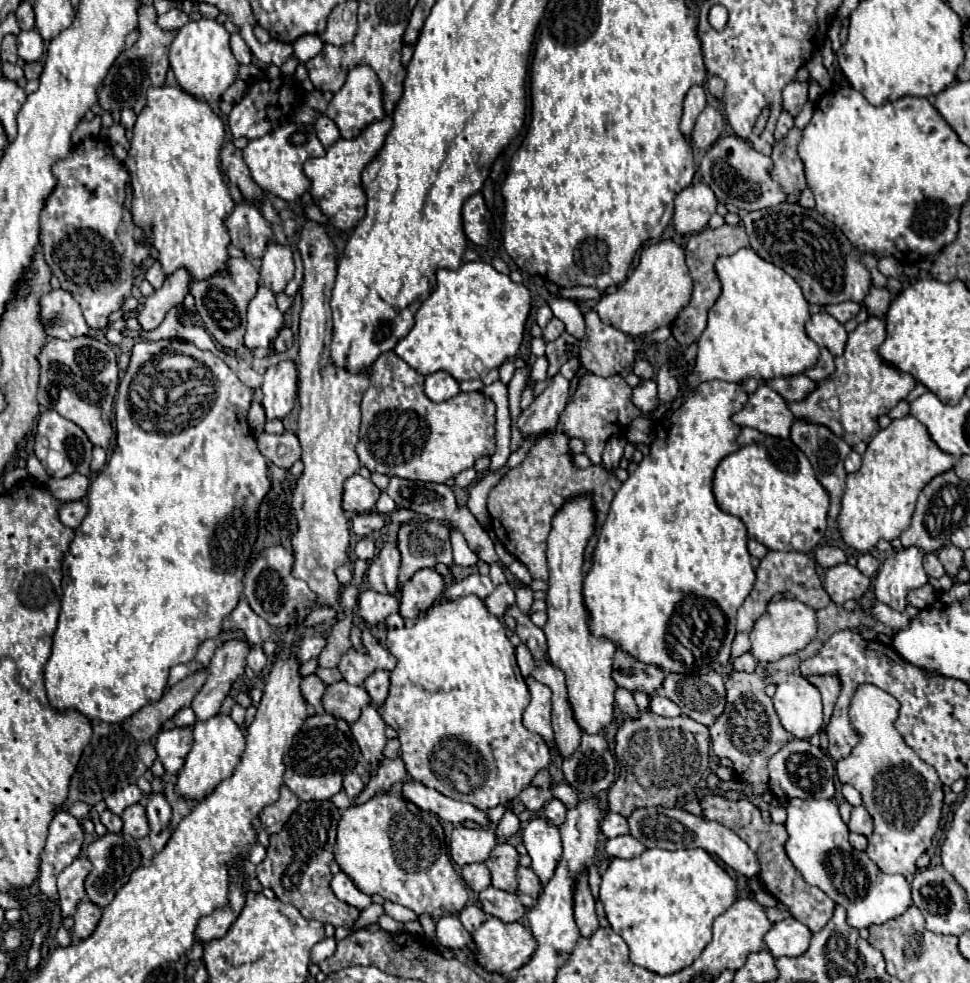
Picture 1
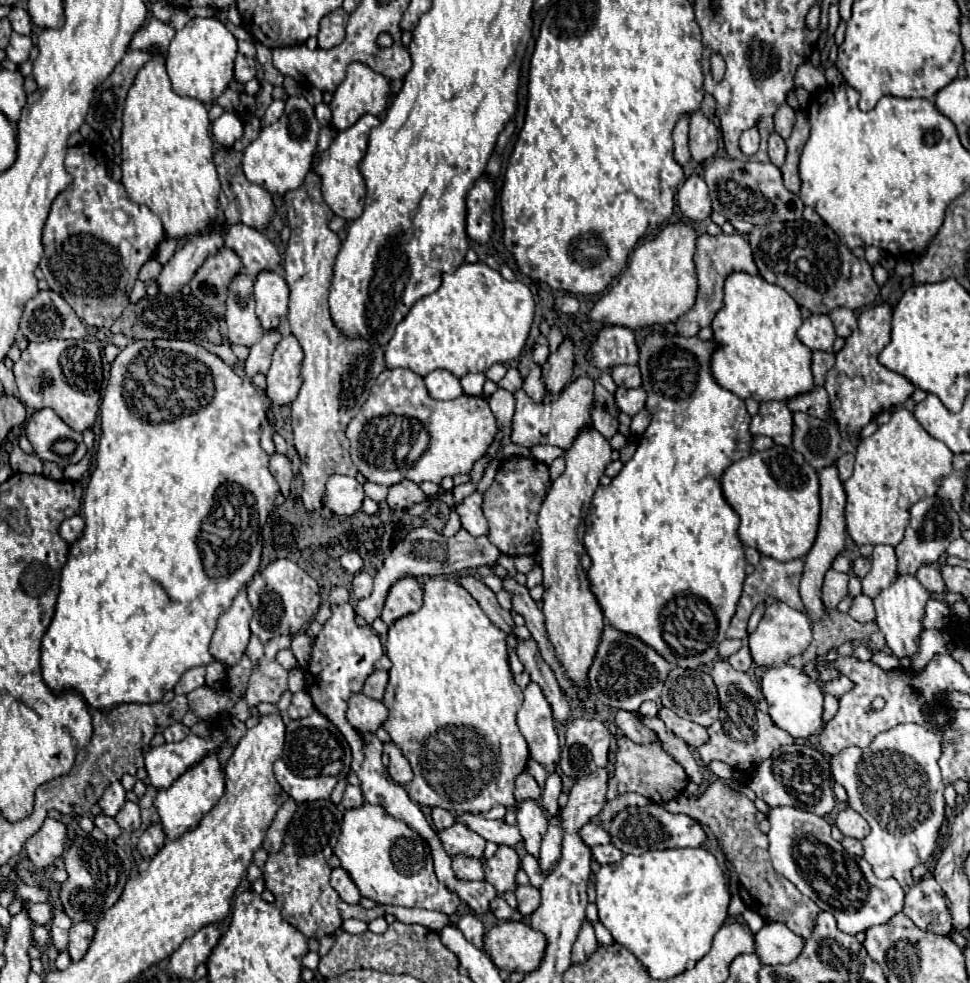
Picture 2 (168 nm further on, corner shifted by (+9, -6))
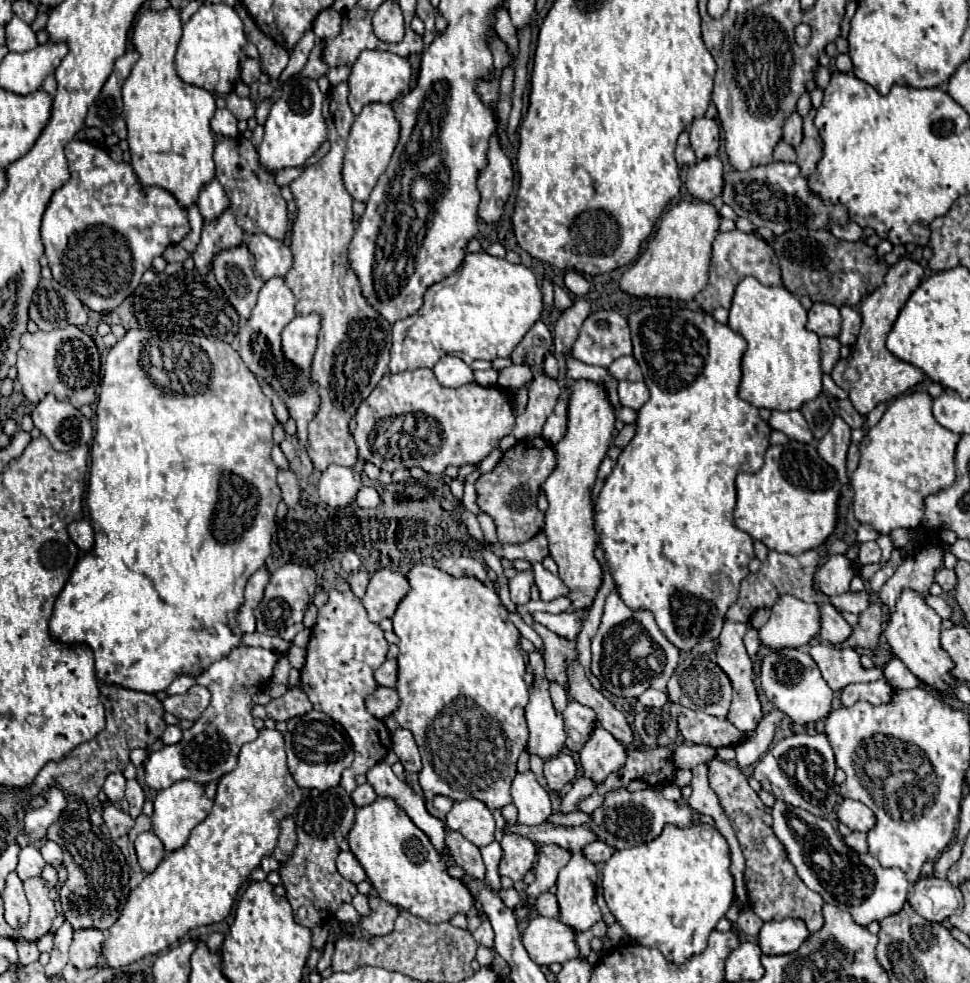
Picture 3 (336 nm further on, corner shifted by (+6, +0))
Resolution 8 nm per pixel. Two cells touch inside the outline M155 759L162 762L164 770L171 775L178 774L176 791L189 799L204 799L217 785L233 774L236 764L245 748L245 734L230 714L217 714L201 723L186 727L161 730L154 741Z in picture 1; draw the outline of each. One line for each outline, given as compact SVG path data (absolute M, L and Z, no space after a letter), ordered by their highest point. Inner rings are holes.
M217 714L201 723L195 722L192 728L192 747L178 774L175 789L189 799L201 800L233 774L245 748L245 734L243 728L234 722L230 714Z
M174 727L174 729L161 730L154 741L153 747L156 746L155 759L162 762L164 770L171 775L181 772L188 752L193 743L193 728Z

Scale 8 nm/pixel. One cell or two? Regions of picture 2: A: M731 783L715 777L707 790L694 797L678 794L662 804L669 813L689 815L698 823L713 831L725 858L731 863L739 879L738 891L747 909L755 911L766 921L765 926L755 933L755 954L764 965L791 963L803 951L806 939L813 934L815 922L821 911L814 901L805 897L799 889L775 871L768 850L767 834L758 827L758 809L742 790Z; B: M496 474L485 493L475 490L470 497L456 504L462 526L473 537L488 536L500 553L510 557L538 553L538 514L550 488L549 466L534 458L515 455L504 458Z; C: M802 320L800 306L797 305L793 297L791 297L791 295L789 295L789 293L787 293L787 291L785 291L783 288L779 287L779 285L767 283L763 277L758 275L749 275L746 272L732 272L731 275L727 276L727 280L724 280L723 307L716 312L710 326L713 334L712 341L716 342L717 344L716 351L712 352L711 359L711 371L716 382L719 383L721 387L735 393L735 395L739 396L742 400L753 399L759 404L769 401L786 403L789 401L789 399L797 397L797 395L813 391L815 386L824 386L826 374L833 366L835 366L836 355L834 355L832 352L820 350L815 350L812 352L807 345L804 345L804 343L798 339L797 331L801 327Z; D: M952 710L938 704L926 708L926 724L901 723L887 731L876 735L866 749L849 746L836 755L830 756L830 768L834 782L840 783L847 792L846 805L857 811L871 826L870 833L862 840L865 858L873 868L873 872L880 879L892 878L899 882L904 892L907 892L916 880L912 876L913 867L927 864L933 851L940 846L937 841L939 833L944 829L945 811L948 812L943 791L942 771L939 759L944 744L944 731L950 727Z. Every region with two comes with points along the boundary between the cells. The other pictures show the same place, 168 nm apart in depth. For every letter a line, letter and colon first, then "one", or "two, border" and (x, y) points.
A: two, border (766, 923), (773, 921), (784, 922), (804, 940)
B: two, border (482, 494), (480, 508), (487, 521), (488, 535)
C: two, border (812, 352), (811, 373), (816, 385)
D: one

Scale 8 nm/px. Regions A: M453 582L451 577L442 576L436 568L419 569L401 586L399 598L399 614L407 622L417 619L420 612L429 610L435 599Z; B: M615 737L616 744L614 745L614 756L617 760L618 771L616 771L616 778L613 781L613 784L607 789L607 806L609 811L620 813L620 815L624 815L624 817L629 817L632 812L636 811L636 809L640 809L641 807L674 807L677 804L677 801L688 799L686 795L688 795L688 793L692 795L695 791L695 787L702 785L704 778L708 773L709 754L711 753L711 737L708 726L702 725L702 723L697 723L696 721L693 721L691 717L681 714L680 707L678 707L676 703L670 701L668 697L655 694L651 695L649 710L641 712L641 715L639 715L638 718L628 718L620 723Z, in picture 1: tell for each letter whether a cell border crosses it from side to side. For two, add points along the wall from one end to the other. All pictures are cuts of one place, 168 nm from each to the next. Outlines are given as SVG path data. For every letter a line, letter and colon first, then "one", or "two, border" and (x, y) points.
A: one
B: two, border (649, 710), (665, 717), (680, 714)

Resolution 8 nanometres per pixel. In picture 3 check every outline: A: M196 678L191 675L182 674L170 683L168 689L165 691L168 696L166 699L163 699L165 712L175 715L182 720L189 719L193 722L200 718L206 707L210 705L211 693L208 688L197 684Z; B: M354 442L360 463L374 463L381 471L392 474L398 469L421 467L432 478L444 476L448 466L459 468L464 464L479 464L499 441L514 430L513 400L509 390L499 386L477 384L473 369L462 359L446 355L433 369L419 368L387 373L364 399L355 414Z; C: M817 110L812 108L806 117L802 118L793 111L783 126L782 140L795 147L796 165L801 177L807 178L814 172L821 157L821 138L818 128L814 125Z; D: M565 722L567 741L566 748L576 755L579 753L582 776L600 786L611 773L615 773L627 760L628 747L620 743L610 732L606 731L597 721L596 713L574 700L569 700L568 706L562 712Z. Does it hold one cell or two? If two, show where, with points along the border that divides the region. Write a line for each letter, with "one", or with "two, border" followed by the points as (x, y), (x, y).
A: two, border (196, 684), (183, 693), (168, 696)
B: two, border (432, 369), (436, 380), (443, 386), (456, 388), (462, 384), (476, 383)
C: two, border (803, 118), (802, 138), (795, 148)
D: two, border (596, 720), (593, 730), (579, 754)

